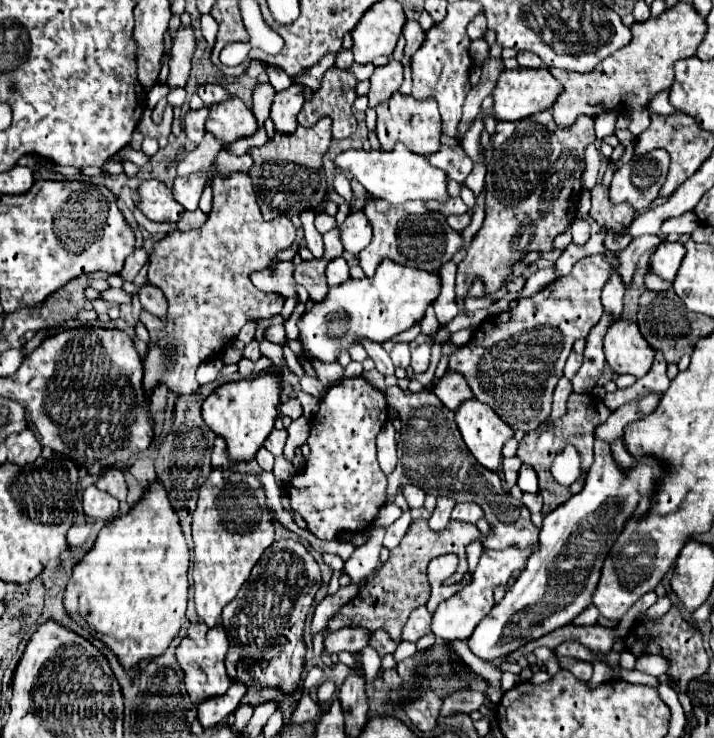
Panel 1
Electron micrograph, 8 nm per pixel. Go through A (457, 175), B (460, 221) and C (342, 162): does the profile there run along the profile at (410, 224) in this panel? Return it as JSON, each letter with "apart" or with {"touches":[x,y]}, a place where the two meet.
{"A":"apart","B":{"touches":[450,226]},"C":{"touches":[387,201]}}

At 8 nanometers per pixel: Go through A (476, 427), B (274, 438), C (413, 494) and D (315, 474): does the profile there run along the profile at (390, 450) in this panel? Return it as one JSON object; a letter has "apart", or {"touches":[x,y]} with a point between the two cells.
{"A":"apart","B":"apart","C":"apart","D":{"touches":[376,451]}}

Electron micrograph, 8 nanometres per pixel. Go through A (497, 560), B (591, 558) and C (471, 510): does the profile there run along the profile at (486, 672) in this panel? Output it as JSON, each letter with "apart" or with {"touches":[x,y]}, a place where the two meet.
{"A":{"touches":[458,639]},"B":{"touches":[478,656]},"C":"apart"}

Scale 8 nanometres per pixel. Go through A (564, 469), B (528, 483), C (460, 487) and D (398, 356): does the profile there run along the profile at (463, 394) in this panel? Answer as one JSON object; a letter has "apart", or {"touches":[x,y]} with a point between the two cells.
{"A":"apart","B":"apart","C":{"touches":[441,401]},"D":"apart"}

